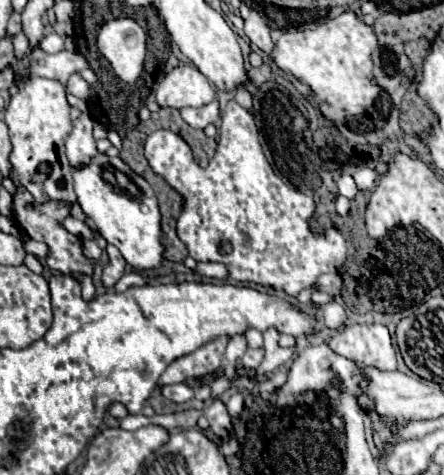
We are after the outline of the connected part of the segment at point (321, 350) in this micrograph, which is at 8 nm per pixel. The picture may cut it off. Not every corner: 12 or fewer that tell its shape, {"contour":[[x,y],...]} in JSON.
{"contour":[[326,344],[308,346],[276,392],[324,390],[334,374],[354,396],[362,370]]}

